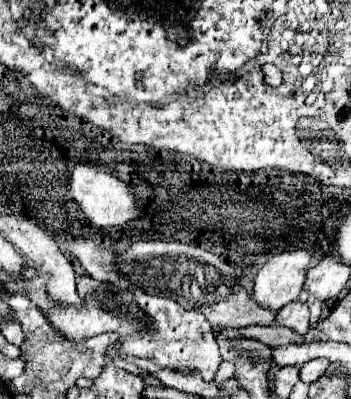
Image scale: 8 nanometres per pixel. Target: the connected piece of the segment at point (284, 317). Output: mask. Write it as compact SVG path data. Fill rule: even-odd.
M303 301L287 303L287 307L283 307L279 311L275 325L283 325L283 327L295 329L297 333L305 335L309 331L309 309L307 309L307 303L303 303Z

